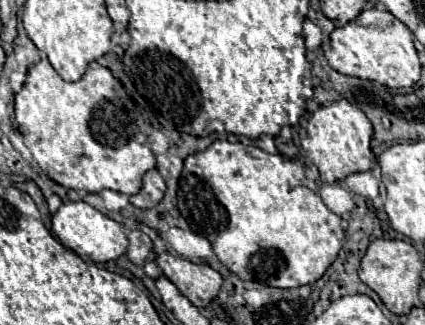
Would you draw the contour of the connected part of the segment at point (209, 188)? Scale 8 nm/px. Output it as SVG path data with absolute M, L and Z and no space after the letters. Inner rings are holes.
M214 141L206 151L184 159L184 169L178 187L178 209L190 229L204 235L224 267L244 281L258 281L270 287L290 289L318 281L334 263L342 249L344 229L342 219L332 213L316 193L308 187L304 167L296 159L270 155L256 145Z

